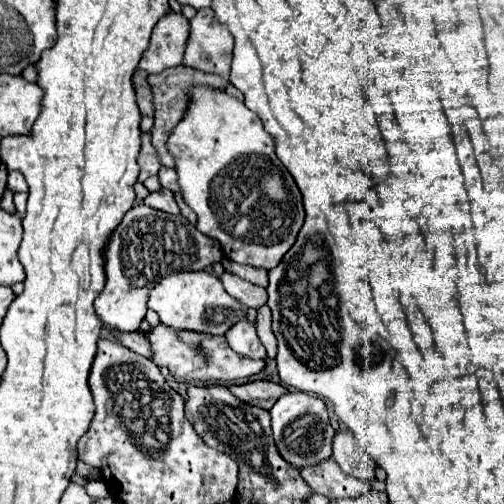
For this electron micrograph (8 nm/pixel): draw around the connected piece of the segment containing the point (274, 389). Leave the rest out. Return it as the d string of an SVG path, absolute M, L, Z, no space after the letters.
M253 380L253 382L245 382L245 384L233 384L233 386L229 386L229 390L239 400L265 408L265 410L271 410L273 404L277 402L277 398L287 392L285 386L275 384L271 380Z

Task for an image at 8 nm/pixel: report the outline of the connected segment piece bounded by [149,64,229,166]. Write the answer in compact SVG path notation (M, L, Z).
M175 66L175 68L167 68L159 74L151 74L149 76L149 84L153 88L155 94L155 132L151 132L153 136L153 146L157 148L157 154L161 158L163 166L173 166L173 158L169 156L169 150L165 148L165 138L169 138L169 132L173 132L173 128L183 120L187 106L191 104L191 88L195 86L209 86L211 90L225 90L229 86L229 80L225 80L223 76L217 74L205 74L201 70L193 70L189 66Z

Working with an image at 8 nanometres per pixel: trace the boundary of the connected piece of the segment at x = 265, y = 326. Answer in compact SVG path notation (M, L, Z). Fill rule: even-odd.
M261 306L257 310L257 334L263 342L263 346L267 348L267 356L275 358L277 356L277 340L271 330L271 310L267 306Z

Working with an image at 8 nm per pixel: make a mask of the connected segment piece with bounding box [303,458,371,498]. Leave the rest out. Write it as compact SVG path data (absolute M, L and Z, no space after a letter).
M333 458L323 460L313 468L303 468L303 480L313 492L323 494L327 498L353 498L369 492L371 488L369 484L345 474Z

